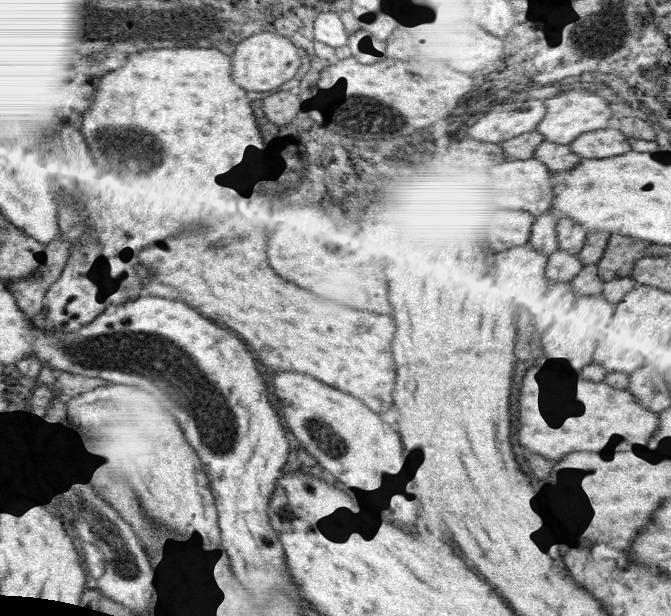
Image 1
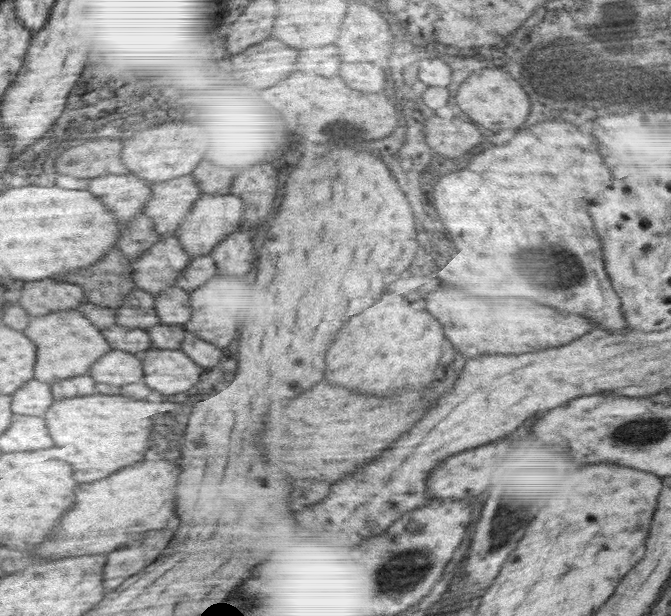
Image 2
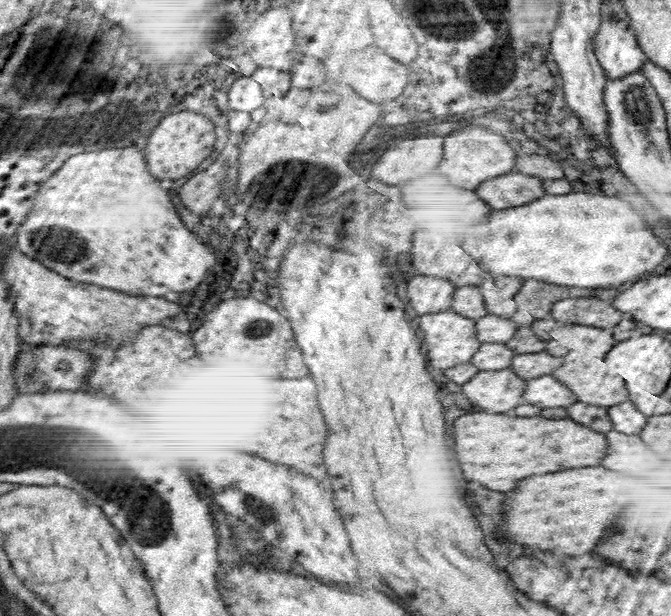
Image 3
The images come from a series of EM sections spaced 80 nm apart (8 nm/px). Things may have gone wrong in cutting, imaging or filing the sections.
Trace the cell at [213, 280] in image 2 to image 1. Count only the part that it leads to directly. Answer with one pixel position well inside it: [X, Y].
[521, 282]

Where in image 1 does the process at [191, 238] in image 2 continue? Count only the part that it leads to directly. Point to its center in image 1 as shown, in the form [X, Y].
[519, 184]

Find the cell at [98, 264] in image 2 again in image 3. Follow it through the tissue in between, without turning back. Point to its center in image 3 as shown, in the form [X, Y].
[535, 304]

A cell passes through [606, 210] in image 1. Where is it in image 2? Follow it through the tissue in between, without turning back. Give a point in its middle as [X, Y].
[23, 231]

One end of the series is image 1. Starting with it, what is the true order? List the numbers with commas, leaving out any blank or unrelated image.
1, 3, 2

